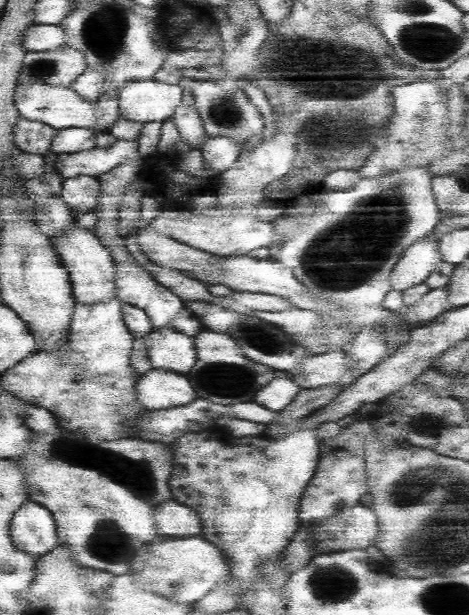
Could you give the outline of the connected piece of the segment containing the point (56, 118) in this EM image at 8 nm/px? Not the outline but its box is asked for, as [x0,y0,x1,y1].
[16,84,95,128]

